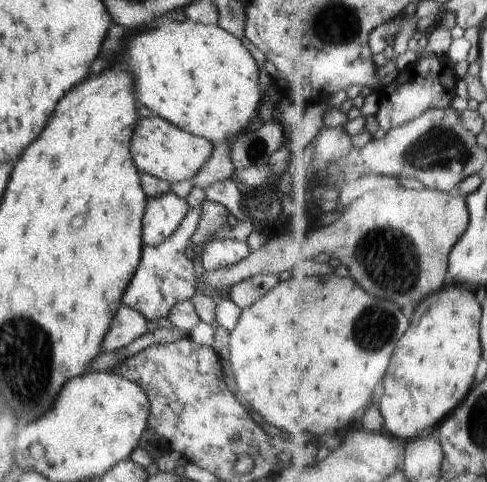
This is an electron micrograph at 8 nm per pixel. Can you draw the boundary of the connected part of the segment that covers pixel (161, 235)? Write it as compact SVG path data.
M172 191L148 198L142 218L143 247L157 246L166 241L179 228L188 212L186 200Z

